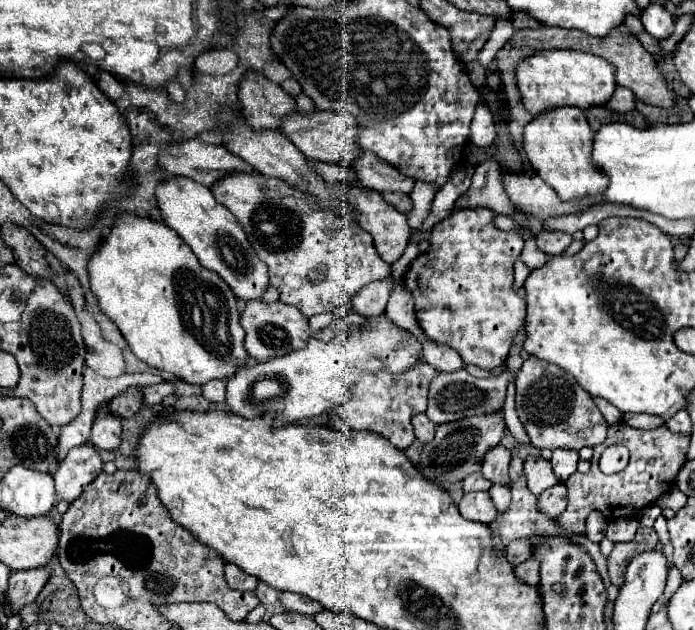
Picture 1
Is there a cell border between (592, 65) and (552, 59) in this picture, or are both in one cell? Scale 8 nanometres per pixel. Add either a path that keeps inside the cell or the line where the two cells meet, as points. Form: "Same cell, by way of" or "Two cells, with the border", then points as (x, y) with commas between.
Same cell, by way of (580, 58)

